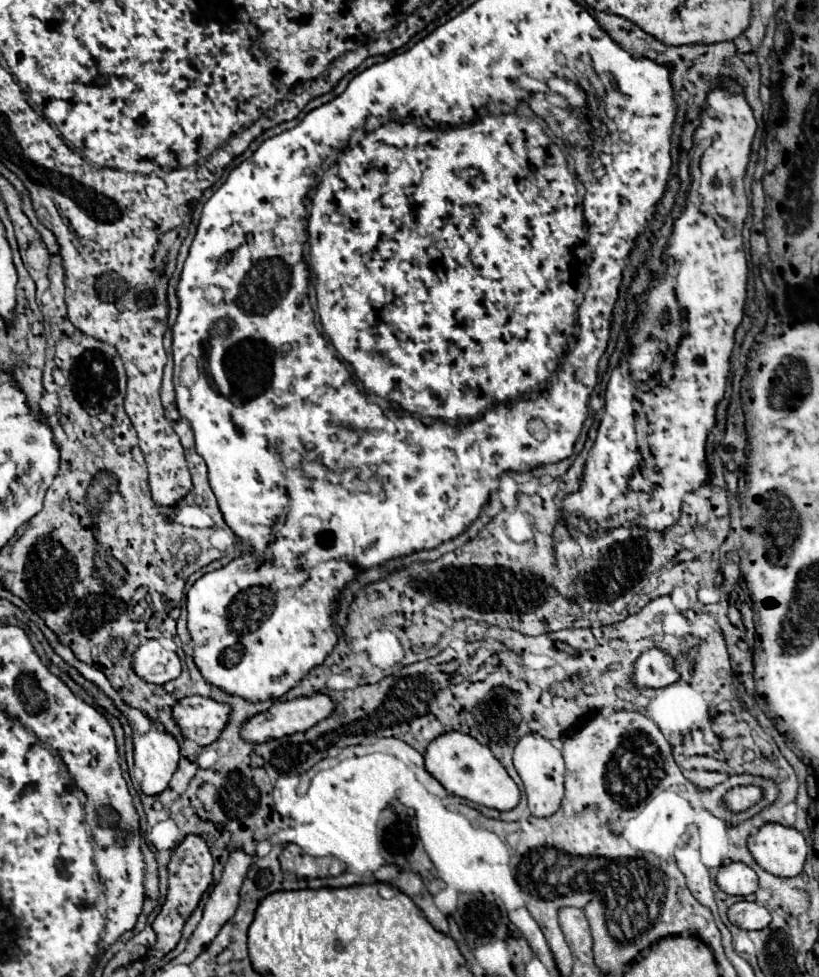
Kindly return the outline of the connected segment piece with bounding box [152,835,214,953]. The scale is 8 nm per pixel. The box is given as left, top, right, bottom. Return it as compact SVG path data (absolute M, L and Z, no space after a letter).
M186 835L184 841L172 851L172 859L168 863L166 903L162 905L162 911L158 913L158 917L152 925L156 935L158 935L158 941L154 945L156 953L170 953L178 945L186 919L192 915L192 911L196 909L204 891L212 883L212 865L214 865L214 859L210 855L206 841L200 835Z

